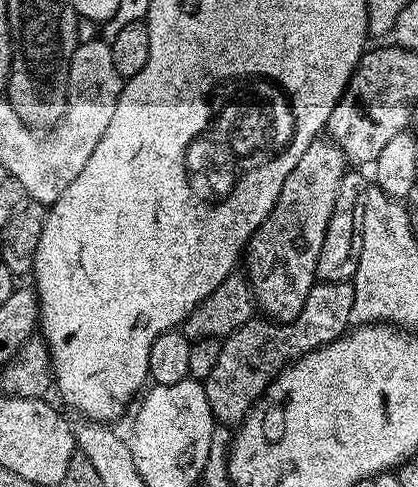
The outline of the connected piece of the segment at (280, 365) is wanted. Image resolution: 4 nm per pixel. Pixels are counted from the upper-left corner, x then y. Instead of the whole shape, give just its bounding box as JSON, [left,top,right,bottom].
[203,282,355,424]

